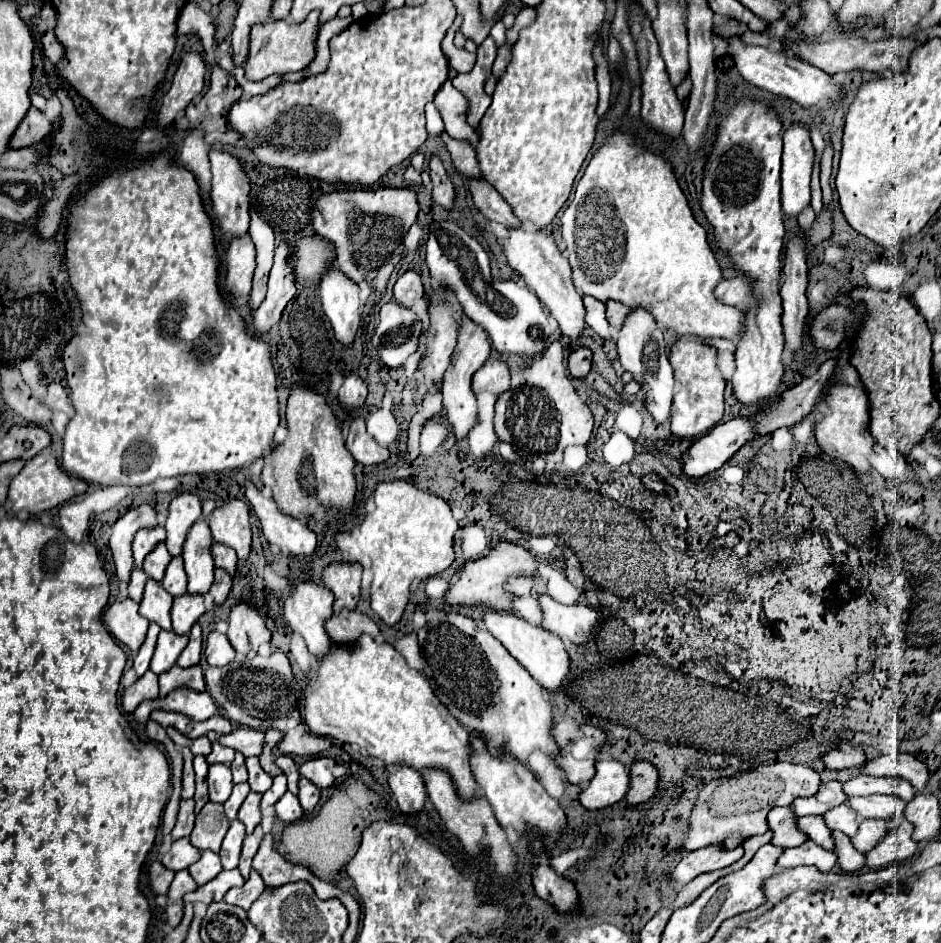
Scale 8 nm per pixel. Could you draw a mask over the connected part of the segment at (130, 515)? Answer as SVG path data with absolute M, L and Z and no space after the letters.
M145 504L139 508L129 510L125 516L121 516L113 530L111 530L111 538L109 538L109 546L113 552L113 560L115 560L115 572L119 582L129 582L131 570L133 570L133 552L131 552L131 544L135 534L141 528L155 528L157 520L155 520L155 510Z

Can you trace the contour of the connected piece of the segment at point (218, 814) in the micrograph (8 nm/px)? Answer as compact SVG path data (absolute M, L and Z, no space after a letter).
M207 802L201 812L197 814L197 820L195 820L195 828L189 836L191 844L197 848L197 850L213 850L213 852L219 852L221 848L221 842L229 830L229 820L223 812L223 804L213 804L213 802Z

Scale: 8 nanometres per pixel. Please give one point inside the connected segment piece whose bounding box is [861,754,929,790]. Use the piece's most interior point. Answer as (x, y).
(905, 766)

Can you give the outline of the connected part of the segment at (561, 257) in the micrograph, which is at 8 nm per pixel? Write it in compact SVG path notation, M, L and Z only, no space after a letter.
M509 228L509 236L501 242L501 246L509 266L523 278L523 282L531 290L535 290L539 300L545 304L547 312L553 318L557 318L563 334L571 340L579 338L585 330L585 306L581 294L575 290L571 282L571 266L567 262L567 256L559 252L555 240L541 230L527 232L525 228Z

